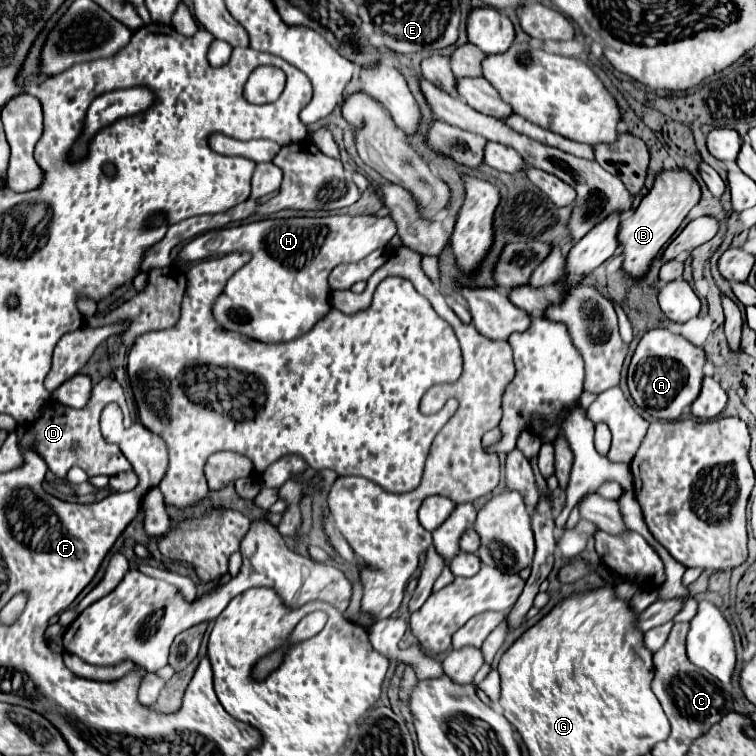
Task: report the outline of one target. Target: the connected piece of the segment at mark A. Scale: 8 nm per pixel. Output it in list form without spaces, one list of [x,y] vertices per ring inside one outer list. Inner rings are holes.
[[[652,329],[640,339],[632,355],[632,363],[628,369],[630,395],[636,401],[636,405],[652,417],[678,419],[684,407],[692,405],[696,401],[696,395],[700,395],[704,363],[704,351],[686,341],[682,335],[676,335],[668,329]]]

